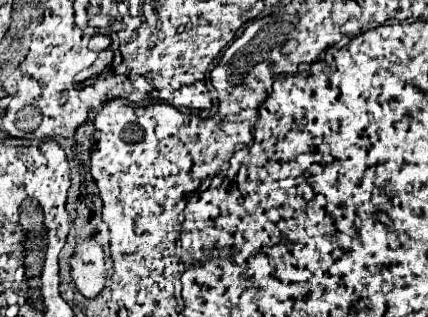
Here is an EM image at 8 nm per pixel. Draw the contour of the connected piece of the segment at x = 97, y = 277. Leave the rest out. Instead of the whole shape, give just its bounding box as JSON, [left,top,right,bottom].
[71,243,105,297]

